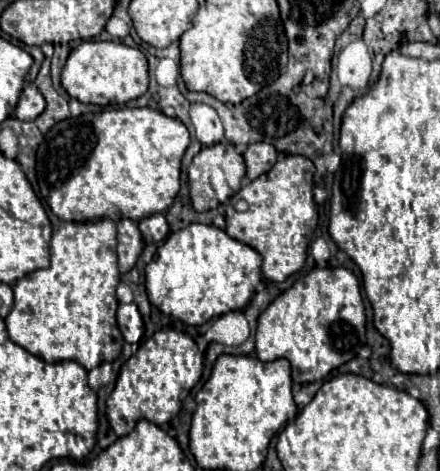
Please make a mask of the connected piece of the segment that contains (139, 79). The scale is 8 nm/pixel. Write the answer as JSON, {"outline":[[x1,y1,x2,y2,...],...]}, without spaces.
{"outline":[[82,41,68,55,62,69,62,87,80,103,122,105,148,91,148,61,134,47,116,41]]}

